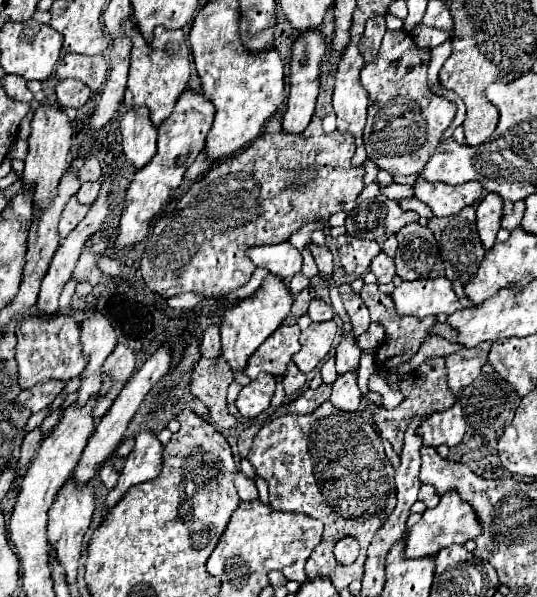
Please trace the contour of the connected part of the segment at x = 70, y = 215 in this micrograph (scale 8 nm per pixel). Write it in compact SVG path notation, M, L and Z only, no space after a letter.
M75 196L71 198L71 202L65 206L65 210L63 210L63 214L61 214L61 220L59 220L59 236L61 238L67 238L67 234L85 218L85 214L87 214L87 206L83 206L83 204L79 204L77 200L75 200Z

